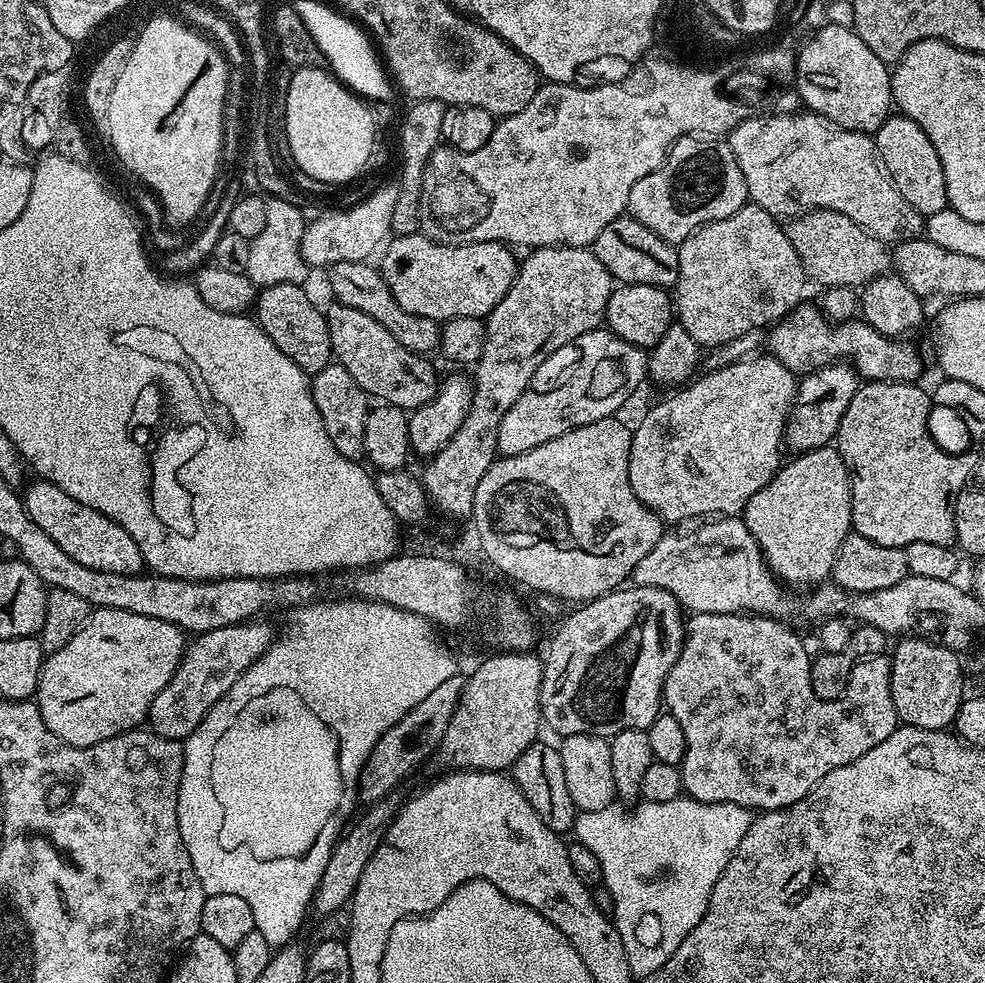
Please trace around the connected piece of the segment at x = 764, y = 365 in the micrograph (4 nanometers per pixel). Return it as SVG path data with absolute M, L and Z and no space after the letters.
M771 354L753 355L747 360L740 360L737 364L731 364L725 368L713 368L705 371L705 376L697 375L687 386L681 387L673 396L668 396L665 400L660 400L644 417L640 420L640 425L635 425L632 434L632 445L630 446L630 458L628 459L628 477L630 486L634 490L636 497L643 502L651 512L655 512L661 521L668 526L680 526L683 520L695 521L697 518L719 518L733 514L743 513L746 502L774 474L780 469L782 457L780 457L780 448L785 447L784 442L784 425L788 422L788 411L792 408L792 402L796 399L797 377L784 363L776 359Z

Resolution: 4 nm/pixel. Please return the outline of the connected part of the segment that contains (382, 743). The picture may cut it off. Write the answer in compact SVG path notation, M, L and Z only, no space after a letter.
M460 674L446 678L442 686L434 689L427 698L422 698L418 706L409 710L393 728L386 730L360 772L358 796L365 805L371 806L385 799L391 788L398 787L411 774L412 768L418 767L431 752L433 755L439 749L442 734L446 734L446 726L450 726L450 718L460 704L464 681L465 677Z

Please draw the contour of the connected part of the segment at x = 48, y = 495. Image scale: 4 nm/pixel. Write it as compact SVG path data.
M33 479L28 489L23 489L22 499L30 518L38 522L42 529L57 545L74 558L74 562L82 562L82 566L90 566L90 570L106 570L110 574L143 573L146 565L142 558L142 550L138 550L138 542L118 526L106 514L94 510L90 506L82 506L82 502L74 502L66 490L54 486L49 480Z

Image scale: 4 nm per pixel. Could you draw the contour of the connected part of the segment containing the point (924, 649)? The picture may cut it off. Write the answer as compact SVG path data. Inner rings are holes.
M911 636L897 639L900 641L897 644L895 641L890 652L890 694L894 698L896 719L901 725L918 726L922 730L942 732L951 729L960 704L966 698L964 668L956 657L959 655L943 642L935 644L932 640Z

